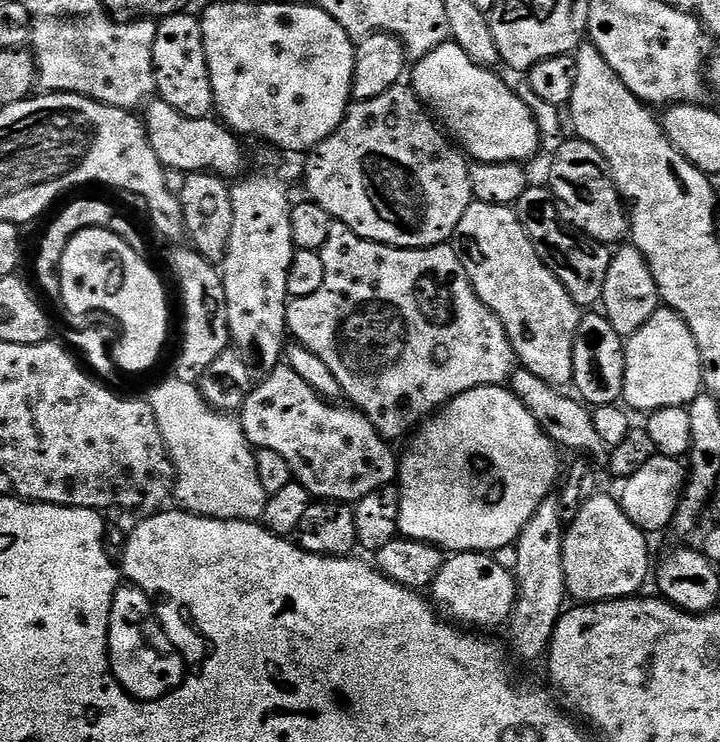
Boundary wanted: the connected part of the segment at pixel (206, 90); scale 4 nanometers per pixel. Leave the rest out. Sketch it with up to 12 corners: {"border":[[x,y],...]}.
{"border":[[187,11],[156,25],[159,99],[191,120],[216,99],[202,26]]}

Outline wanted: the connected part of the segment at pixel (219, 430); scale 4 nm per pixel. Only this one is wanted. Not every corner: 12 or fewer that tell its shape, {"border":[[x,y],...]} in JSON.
{"border":[[196,384],[146,396],[179,507],[263,521],[256,454],[239,419]]}

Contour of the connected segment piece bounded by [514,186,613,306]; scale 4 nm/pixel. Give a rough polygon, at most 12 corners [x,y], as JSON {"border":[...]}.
{"border":[[547,187],[514,207],[577,306],[599,305],[613,249],[569,226]]}

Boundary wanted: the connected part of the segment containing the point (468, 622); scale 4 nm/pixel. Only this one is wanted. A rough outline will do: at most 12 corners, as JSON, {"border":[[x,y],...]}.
{"border":[[486,552],[449,555],[431,603],[468,630],[511,617],[515,575]]}

